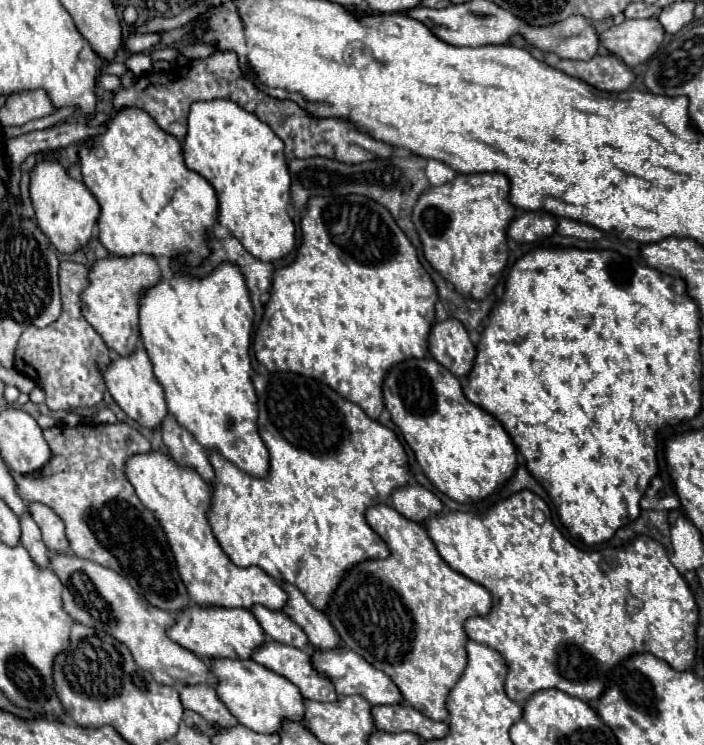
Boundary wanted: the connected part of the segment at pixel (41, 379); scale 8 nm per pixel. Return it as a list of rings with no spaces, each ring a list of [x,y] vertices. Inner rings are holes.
[[[63,260],[59,266],[59,284],[63,312],[47,328],[29,326],[17,344],[15,350],[15,368],[37,382],[45,394],[45,404],[49,410],[75,410],[75,408],[95,408],[103,402],[105,384],[103,368],[111,364],[111,352],[105,346],[103,338],[81,314],[81,294],[87,288],[89,270],[83,264]]]

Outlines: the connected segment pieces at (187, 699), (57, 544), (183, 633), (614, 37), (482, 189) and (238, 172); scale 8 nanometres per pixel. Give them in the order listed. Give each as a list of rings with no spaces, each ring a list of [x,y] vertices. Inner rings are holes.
[[[197,684],[197,686],[181,686],[179,688],[181,702],[185,708],[201,714],[205,720],[209,720],[215,726],[221,728],[231,728],[237,722],[237,718],[227,710],[227,706],[219,700],[215,688]]]
[[[33,502],[31,504],[31,516],[37,522],[37,526],[43,532],[43,542],[51,552],[67,554],[69,552],[69,540],[65,536],[65,524],[63,520],[45,504]]]
[[[189,606],[179,614],[175,626],[171,626],[167,634],[181,648],[187,648],[201,660],[219,660],[219,658],[249,660],[251,654],[259,650],[259,646],[267,640],[261,624],[255,620],[251,610],[245,610],[245,608],[209,608],[205,610],[205,608]]]
[[[657,18],[647,20],[625,20],[617,26],[607,28],[599,40],[601,44],[627,66],[647,62],[663,42],[663,26]]]
[[[497,172],[459,174],[455,180],[423,192],[413,208],[413,224],[421,236],[425,258],[459,294],[473,300],[487,298],[507,266],[507,226],[513,218],[509,180]]]
[[[231,100],[195,102],[189,112],[189,130],[183,140],[189,170],[201,174],[217,192],[219,224],[263,262],[285,258],[295,248],[295,224],[289,216],[291,176],[283,142],[255,114]]]

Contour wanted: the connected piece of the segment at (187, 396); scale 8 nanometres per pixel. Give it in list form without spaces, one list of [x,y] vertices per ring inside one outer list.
[[[225,262],[225,264],[221,264],[219,268],[215,268],[213,274],[209,274],[209,276],[203,278],[203,280],[195,280],[195,278],[189,278],[189,276],[173,276],[169,282],[159,282],[157,286],[149,288],[149,290],[145,292],[145,296],[141,298],[139,324],[141,324],[141,340],[143,340],[143,346],[145,346],[147,354],[149,354],[149,360],[153,362],[153,370],[155,370],[157,380],[163,384],[169,414],[175,416],[177,424],[181,424],[181,428],[185,428],[187,432],[191,432],[191,434],[195,436],[195,440],[197,440],[205,450],[219,452],[223,458],[227,458],[229,462],[233,462],[237,468],[241,468],[241,470],[247,472],[249,476],[265,478],[267,472],[269,472],[269,452],[267,452],[267,446],[263,444],[263,440],[261,440],[261,436],[259,436],[259,428],[257,428],[257,414],[259,414],[259,408],[257,408],[257,394],[255,394],[253,382],[249,382],[249,374],[251,374],[249,346],[251,346],[253,318],[255,318],[255,314],[253,314],[253,306],[251,306],[251,300],[249,300],[249,292],[247,292],[243,274],[239,272],[237,266]]]

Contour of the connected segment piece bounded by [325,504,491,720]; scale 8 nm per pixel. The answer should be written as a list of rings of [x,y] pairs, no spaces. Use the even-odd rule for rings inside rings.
[[[381,504],[367,510],[369,526],[381,534],[391,548],[391,558],[357,564],[333,594],[327,618],[339,632],[345,648],[363,656],[371,666],[385,672],[401,690],[405,702],[431,720],[447,720],[447,694],[467,666],[467,634],[463,624],[471,616],[485,616],[491,610],[491,592],[467,576],[455,572],[439,556],[425,528],[407,520],[395,508]]]

